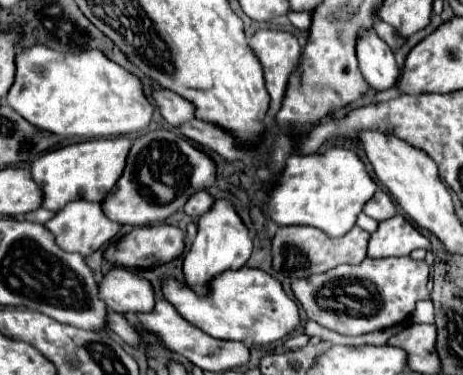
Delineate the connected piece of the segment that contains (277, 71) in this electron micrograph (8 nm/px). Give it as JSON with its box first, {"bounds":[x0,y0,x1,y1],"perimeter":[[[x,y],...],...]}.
{"bounds":[251,29,301,119],"perimeter":[[[271,29],[257,31],[251,37],[251,47],[265,71],[267,91],[271,95],[267,117],[273,119],[275,111],[279,111],[279,101],[283,101],[283,85],[291,77],[291,69],[295,69],[295,57],[299,57],[301,47],[293,33]]]}

